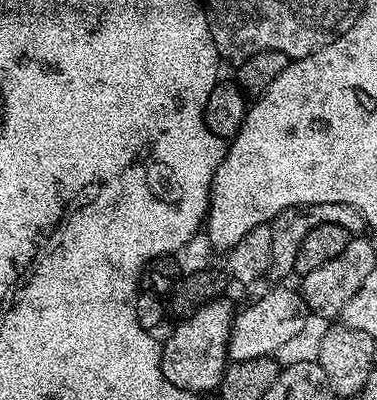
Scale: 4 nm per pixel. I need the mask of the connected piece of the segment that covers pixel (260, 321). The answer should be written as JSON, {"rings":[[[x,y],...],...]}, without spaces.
{"rings":[[[278,285],[275,291],[267,293],[263,299],[258,299],[255,303],[250,303],[242,312],[235,314],[232,319],[230,327],[230,354],[229,358],[233,362],[252,361],[256,357],[264,357],[269,355],[271,357],[277,356],[278,350],[281,347],[286,347],[302,330],[306,327],[306,315],[308,316],[308,308],[305,300],[302,299],[301,294],[297,290],[289,291],[288,288],[282,287],[286,285]]]}

